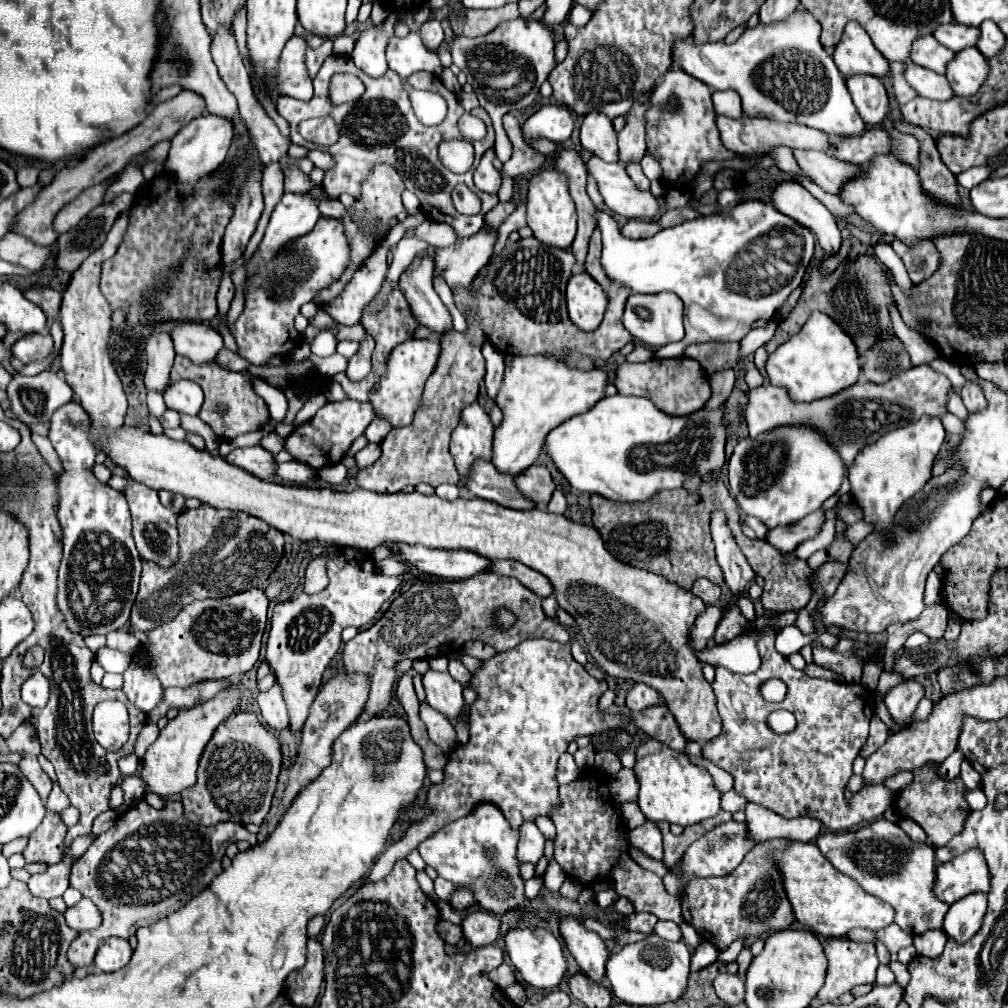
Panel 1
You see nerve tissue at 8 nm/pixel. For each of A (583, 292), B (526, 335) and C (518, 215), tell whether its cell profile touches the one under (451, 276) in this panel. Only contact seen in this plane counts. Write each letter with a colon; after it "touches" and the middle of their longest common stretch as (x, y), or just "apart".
A: apart
B: touches (461, 286)
C: touches (495, 242)

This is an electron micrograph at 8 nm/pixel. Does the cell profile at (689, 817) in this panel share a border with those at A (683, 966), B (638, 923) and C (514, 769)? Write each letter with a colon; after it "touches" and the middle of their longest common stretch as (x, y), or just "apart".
A: apart
B: apart
C: touches (667, 745)

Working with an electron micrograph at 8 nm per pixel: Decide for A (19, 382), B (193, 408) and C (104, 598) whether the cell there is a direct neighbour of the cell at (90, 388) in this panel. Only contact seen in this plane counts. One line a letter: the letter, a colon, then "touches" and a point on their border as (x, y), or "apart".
A: touches (68, 384)
B: apart
C: touches (83, 407)

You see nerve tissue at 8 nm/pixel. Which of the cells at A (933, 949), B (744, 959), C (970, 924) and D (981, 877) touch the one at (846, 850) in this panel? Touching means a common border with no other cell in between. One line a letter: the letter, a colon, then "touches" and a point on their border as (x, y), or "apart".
A: touches (926, 931)
B: apart
C: touches (945, 916)
D: touches (934, 888)

